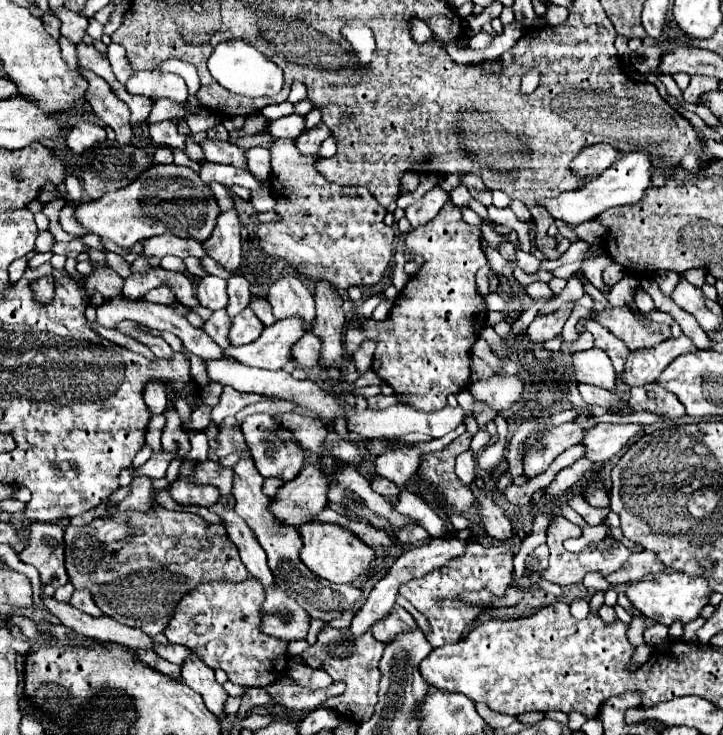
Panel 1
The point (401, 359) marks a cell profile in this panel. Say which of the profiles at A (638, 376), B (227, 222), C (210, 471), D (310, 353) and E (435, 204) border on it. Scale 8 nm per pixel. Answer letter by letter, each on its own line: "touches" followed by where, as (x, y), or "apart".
A: apart
B: apart
C: apart
D: apart
E: touches (432, 218)

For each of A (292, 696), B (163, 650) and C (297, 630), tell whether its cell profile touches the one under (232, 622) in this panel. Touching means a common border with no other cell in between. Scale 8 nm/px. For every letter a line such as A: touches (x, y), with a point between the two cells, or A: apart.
A: touches (276, 680)
B: touches (177, 643)
C: touches (261, 619)

